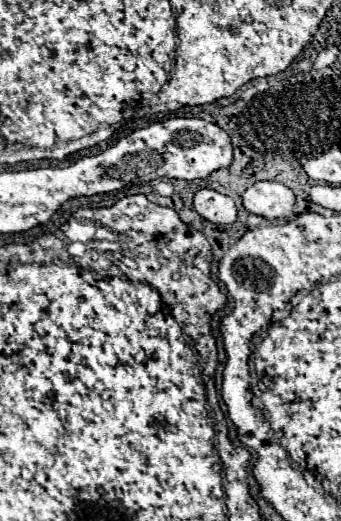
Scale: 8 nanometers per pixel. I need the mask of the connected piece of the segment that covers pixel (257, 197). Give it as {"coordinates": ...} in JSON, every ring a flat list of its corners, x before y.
{"coordinates":[[258,181,242,193,242,203,250,213,268,219,282,219,292,215,294,193,284,183]]}

